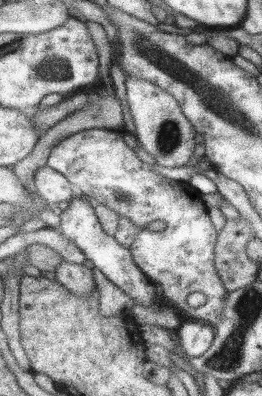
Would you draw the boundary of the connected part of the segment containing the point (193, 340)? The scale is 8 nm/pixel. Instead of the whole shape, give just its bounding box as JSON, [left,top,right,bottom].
[176,320,215,357]

